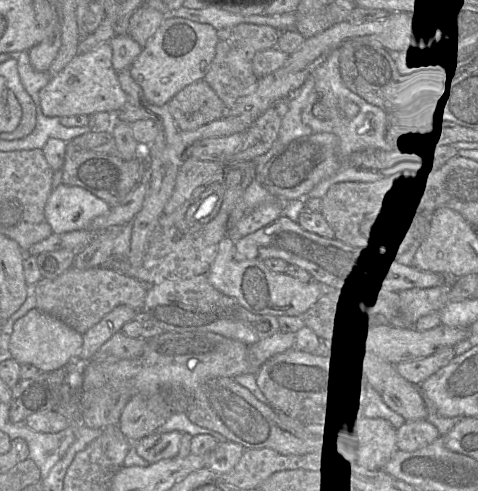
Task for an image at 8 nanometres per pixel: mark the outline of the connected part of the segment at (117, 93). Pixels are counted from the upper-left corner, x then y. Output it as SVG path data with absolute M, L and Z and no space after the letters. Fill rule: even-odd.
M109 43L94 51L78 53L60 72L51 77L39 92L40 108L47 117L90 116L98 112L116 115L125 105L127 95L121 88L118 72L112 65Z

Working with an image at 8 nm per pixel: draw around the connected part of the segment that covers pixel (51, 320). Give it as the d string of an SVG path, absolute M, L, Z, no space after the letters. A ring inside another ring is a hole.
M33 308L14 323L9 351L12 359L20 365L31 364L37 367L40 373L46 373L57 370L77 358L82 344L80 333L58 318Z

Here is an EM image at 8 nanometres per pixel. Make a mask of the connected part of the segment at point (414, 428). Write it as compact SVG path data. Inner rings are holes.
M428 419L405 421L397 430L397 447L402 451L412 452L434 442L440 433Z

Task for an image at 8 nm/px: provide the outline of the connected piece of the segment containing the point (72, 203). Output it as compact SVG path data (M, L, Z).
M61 183L52 190L44 215L53 234L86 230L89 223L111 207L84 188Z

